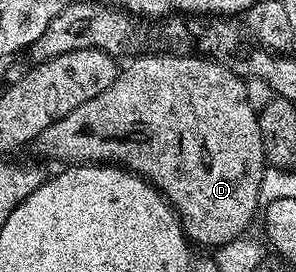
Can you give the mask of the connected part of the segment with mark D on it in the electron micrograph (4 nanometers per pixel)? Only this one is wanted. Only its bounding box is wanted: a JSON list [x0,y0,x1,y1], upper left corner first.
[33,54,266,250]

